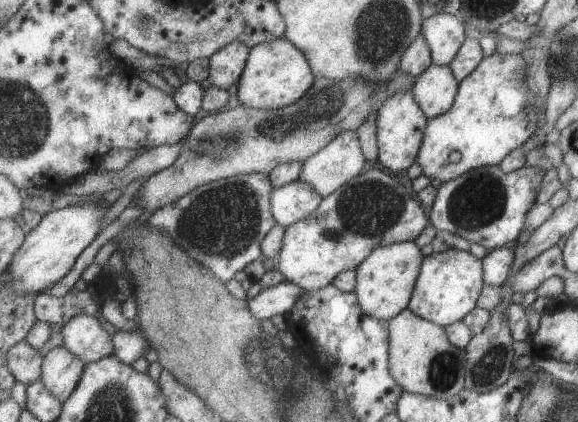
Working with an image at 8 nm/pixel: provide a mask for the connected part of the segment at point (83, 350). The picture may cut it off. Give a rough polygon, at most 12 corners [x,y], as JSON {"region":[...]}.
{"region":[[96,316],[62,328],[64,346],[85,364],[114,355]]}

